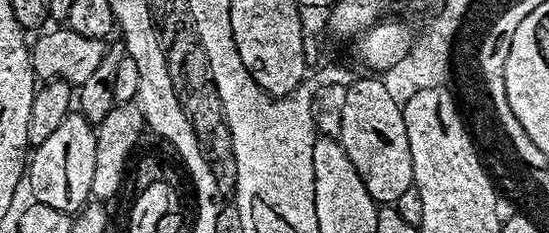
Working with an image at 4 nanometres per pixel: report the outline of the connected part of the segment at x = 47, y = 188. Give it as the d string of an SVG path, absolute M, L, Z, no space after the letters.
M73 111L66 119L62 119L62 124L48 136L46 143L35 146L26 165L26 185L32 188L32 193L36 196L33 197L35 204L54 207L54 211L73 215L89 204L92 197L91 184L94 182L95 139L96 130L92 124L79 111Z

